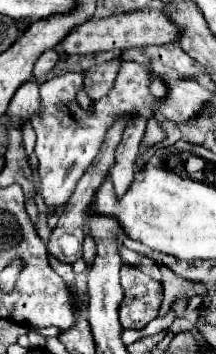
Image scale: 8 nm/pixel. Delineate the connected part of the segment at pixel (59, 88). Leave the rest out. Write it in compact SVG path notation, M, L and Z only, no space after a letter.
M131 60L123 62L113 90L105 98L95 102L93 114L87 114L83 108L79 108L75 100L75 94L83 90L83 72L55 76L39 86L41 108L35 112L35 116L31 116L31 126L37 134L35 154L39 160L39 186L49 214L67 204L69 196L75 190L75 184L97 156L107 128L119 118L119 114L133 110L143 114L143 110L151 110L153 104L149 94L149 80L153 74L155 72L151 72L147 66Z

